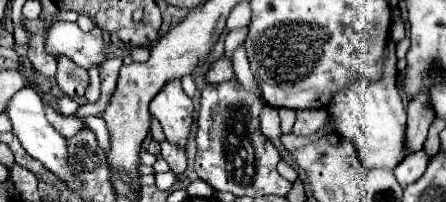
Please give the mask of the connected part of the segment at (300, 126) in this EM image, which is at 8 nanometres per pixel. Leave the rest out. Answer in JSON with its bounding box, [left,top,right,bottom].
[293,109,329,135]

